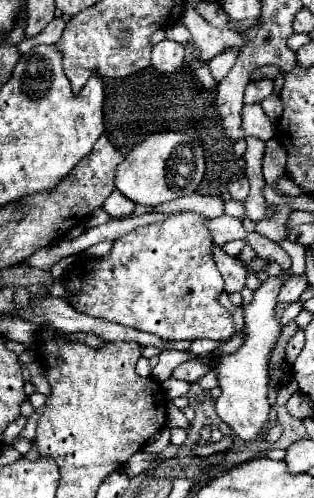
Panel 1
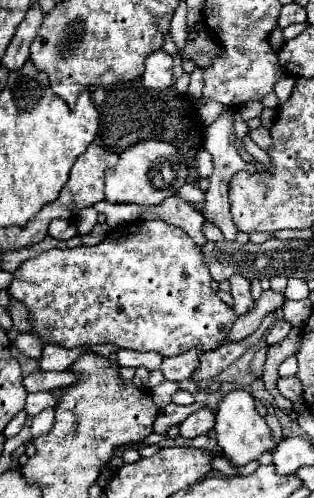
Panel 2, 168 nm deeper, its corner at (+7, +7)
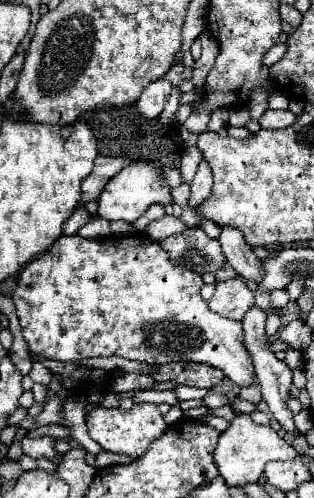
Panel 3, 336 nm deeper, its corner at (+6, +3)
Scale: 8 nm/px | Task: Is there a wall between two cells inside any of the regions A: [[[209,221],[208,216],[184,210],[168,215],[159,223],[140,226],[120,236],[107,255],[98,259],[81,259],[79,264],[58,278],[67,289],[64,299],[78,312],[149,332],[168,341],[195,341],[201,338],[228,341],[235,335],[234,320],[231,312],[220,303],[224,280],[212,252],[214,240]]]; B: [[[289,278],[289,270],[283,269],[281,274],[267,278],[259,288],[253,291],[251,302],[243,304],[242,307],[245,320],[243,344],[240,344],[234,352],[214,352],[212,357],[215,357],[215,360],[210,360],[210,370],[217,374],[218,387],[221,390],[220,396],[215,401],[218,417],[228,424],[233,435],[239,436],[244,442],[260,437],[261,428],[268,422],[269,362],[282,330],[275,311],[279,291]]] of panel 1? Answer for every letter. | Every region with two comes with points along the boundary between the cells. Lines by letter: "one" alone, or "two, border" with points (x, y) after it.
A: one
B: one

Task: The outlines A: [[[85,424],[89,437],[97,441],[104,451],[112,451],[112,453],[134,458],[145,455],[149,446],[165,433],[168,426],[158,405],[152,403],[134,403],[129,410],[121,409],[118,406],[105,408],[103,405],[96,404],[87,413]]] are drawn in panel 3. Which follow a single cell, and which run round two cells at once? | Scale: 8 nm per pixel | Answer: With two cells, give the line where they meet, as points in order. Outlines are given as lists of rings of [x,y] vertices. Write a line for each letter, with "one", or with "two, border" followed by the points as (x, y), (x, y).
A: one

